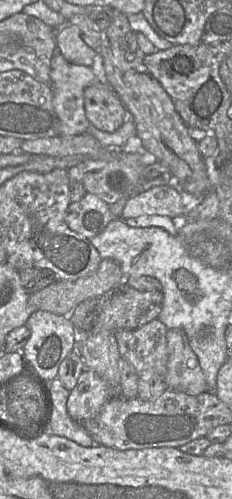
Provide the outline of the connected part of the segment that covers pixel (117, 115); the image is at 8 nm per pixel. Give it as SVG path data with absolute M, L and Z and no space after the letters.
M97 81L84 90L84 108L90 124L104 132L115 132L128 116L126 106L107 82Z

